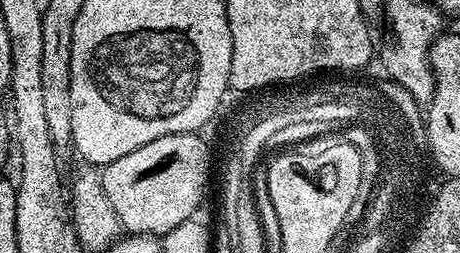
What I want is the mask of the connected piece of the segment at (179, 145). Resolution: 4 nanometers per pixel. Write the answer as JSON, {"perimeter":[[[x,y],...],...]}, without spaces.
{"perimeter":[[[199,133],[191,134],[171,134],[170,136],[162,136],[158,140],[150,140],[150,144],[142,144],[142,148],[134,148],[134,152],[126,152],[126,156],[118,156],[118,160],[111,162],[109,166],[103,167],[102,177],[104,187],[106,188],[106,196],[112,205],[112,212],[116,215],[116,221],[121,227],[125,226],[128,234],[150,234],[153,236],[162,236],[166,232],[170,232],[170,228],[178,228],[176,222],[180,222],[183,216],[188,214],[192,207],[196,205],[196,198],[200,195],[200,189],[209,185],[208,179],[208,146],[200,139]]]}

